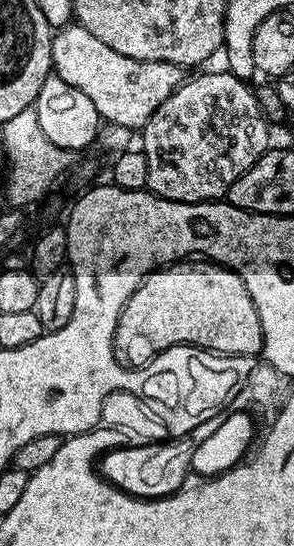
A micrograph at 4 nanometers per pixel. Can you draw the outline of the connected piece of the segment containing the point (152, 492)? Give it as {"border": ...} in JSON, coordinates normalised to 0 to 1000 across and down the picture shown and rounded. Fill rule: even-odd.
{"border":[[[670,788],[650,806],[605,804],[585,810],[500,810],[466,817],[401,817],[347,833],[337,861],[347,874],[388,892],[469,914],[548,914],[612,899],[636,868],[653,859],[663,824],[724,788]]]}

